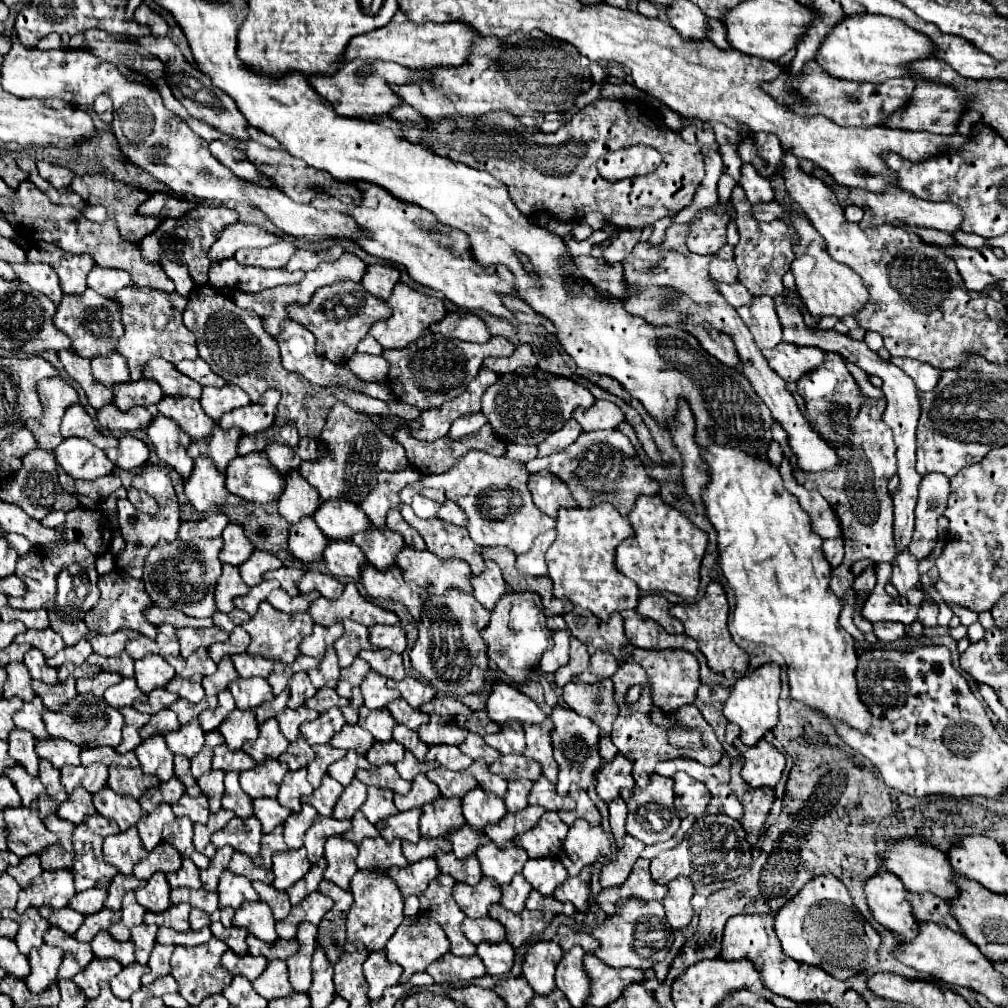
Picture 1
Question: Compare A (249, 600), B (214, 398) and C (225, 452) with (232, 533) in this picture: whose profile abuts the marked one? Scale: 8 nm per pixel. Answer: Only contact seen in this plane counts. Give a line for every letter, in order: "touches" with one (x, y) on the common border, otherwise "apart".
A: apart
B: apart
C: apart

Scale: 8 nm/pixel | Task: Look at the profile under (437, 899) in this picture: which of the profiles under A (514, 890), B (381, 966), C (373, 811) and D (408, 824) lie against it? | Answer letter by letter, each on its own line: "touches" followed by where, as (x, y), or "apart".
A: apart
B: apart
C: apart
D: apart

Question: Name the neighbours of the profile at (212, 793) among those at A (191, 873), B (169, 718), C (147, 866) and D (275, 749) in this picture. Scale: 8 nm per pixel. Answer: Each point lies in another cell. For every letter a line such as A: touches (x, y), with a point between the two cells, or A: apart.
A: apart
B: apart
C: apart
D: apart

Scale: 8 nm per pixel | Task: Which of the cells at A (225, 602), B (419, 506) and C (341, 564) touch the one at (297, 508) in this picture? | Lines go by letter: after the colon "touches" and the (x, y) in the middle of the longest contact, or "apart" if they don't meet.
A: apart
B: apart
C: apart

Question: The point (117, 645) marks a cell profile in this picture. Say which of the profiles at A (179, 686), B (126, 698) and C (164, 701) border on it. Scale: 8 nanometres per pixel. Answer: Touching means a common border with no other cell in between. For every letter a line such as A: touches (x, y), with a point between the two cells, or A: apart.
A: apart
B: apart
C: apart

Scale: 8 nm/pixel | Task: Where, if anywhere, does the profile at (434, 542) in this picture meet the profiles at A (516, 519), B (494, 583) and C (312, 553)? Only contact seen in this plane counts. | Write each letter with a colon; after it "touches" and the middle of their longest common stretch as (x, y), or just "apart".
A: touches (472, 538)
B: touches (482, 570)
C: apart

